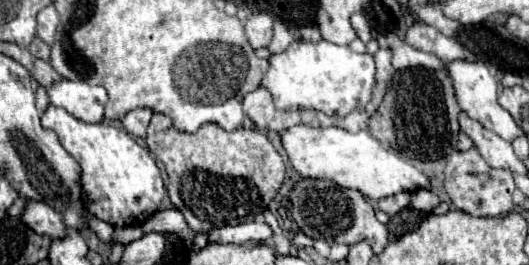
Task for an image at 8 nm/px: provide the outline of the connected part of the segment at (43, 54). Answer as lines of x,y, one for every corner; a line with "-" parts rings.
34,38
32,46
28,50
30,50
32,56
36,56
40,60
50,60
50,46
46,42
42,42
40,38

